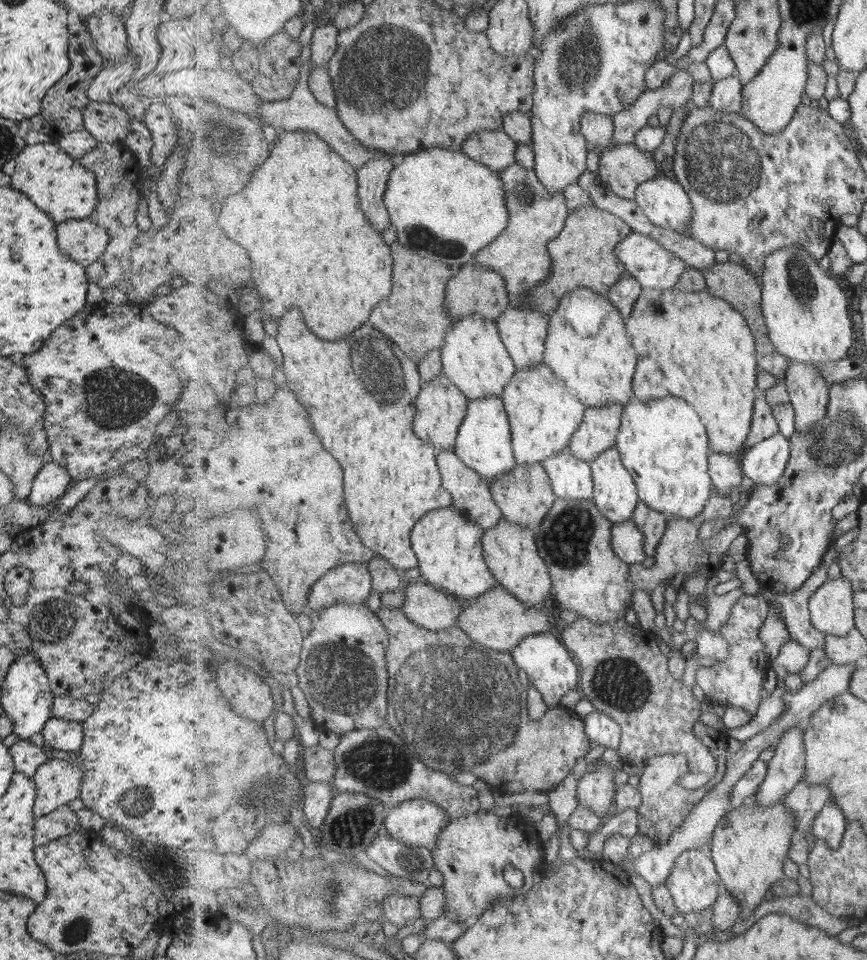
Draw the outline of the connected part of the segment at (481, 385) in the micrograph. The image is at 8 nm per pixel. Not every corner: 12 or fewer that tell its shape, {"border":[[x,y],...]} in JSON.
{"border":[[455,322],[443,372],[469,400],[502,397],[518,371],[498,323]]}

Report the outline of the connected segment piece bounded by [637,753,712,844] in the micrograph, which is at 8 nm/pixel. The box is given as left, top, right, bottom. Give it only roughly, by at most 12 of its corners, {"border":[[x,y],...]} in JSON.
{"border":[[687,756],[642,767],[640,833],[668,842],[712,786],[687,789]]}

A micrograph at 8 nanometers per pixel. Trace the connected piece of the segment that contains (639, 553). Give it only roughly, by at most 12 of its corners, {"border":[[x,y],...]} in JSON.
{"border":[[631,518],[615,523],[612,547],[629,564],[645,560],[644,532]]}

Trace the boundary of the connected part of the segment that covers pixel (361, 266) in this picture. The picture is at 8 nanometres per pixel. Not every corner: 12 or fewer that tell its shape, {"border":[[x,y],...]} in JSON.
{"border":[[280,133],[219,224],[262,318],[325,340],[392,295],[358,172]]}

